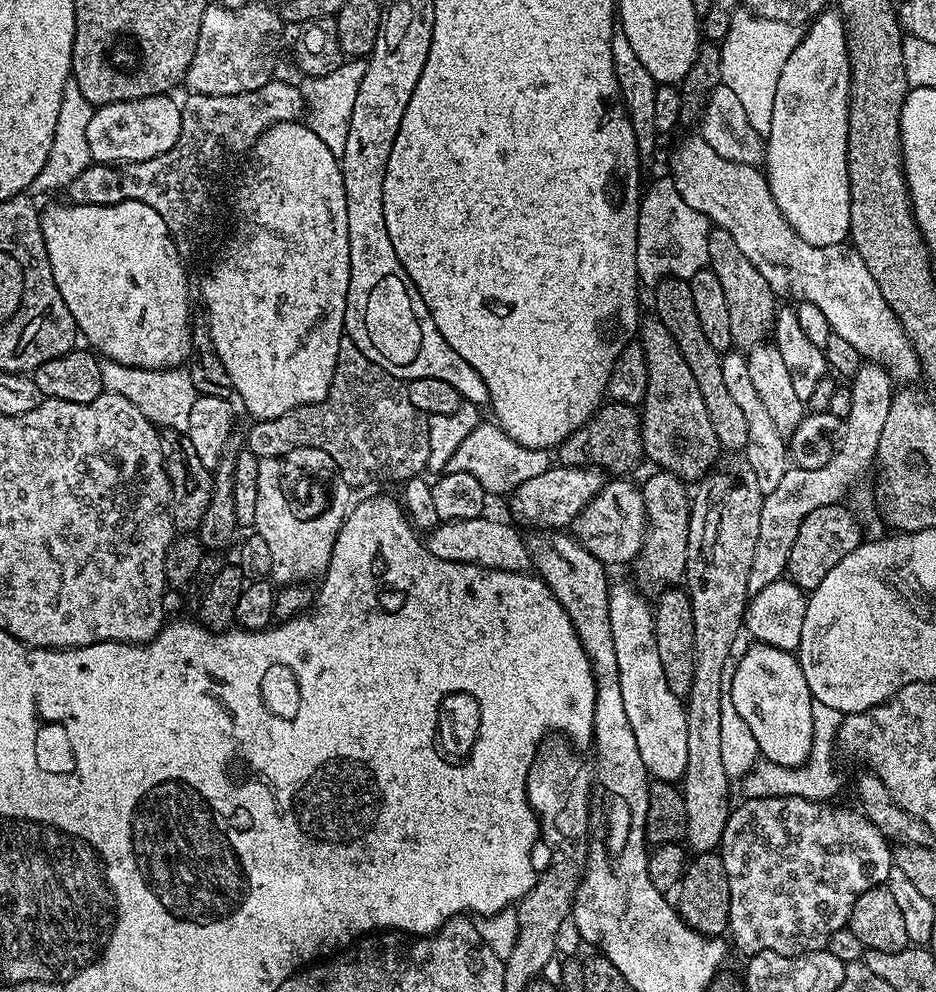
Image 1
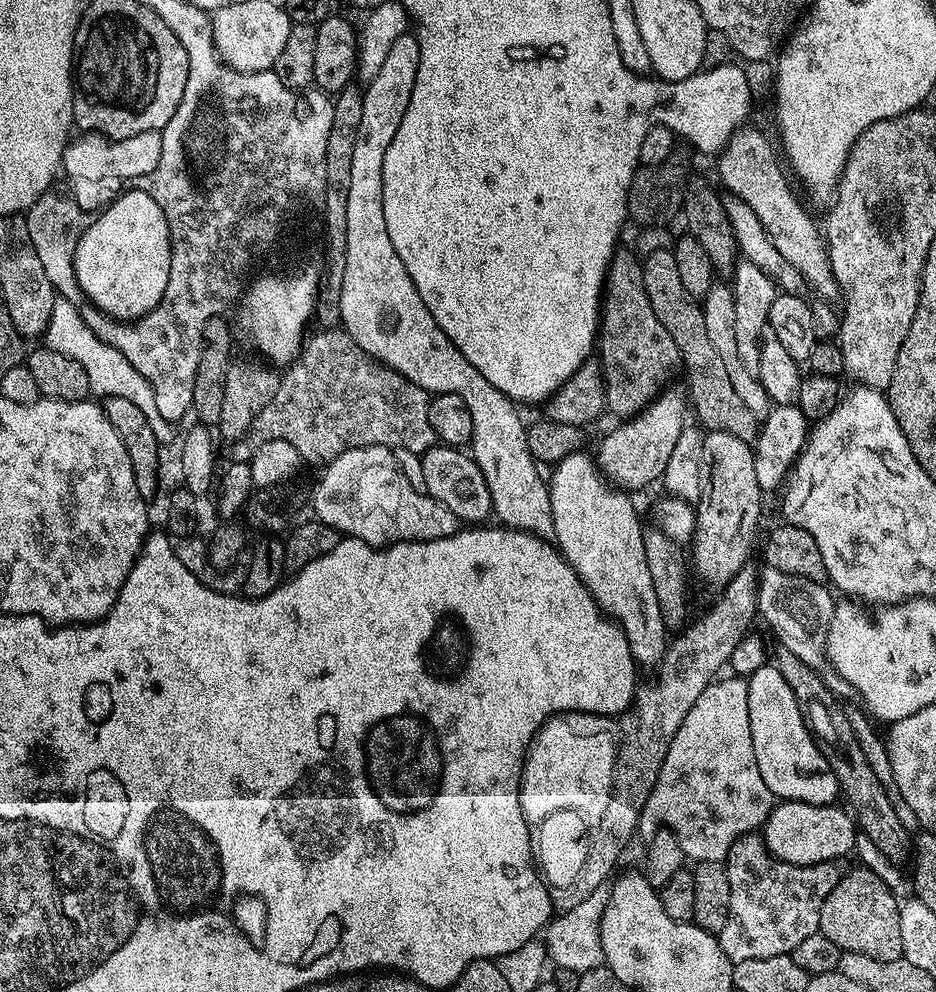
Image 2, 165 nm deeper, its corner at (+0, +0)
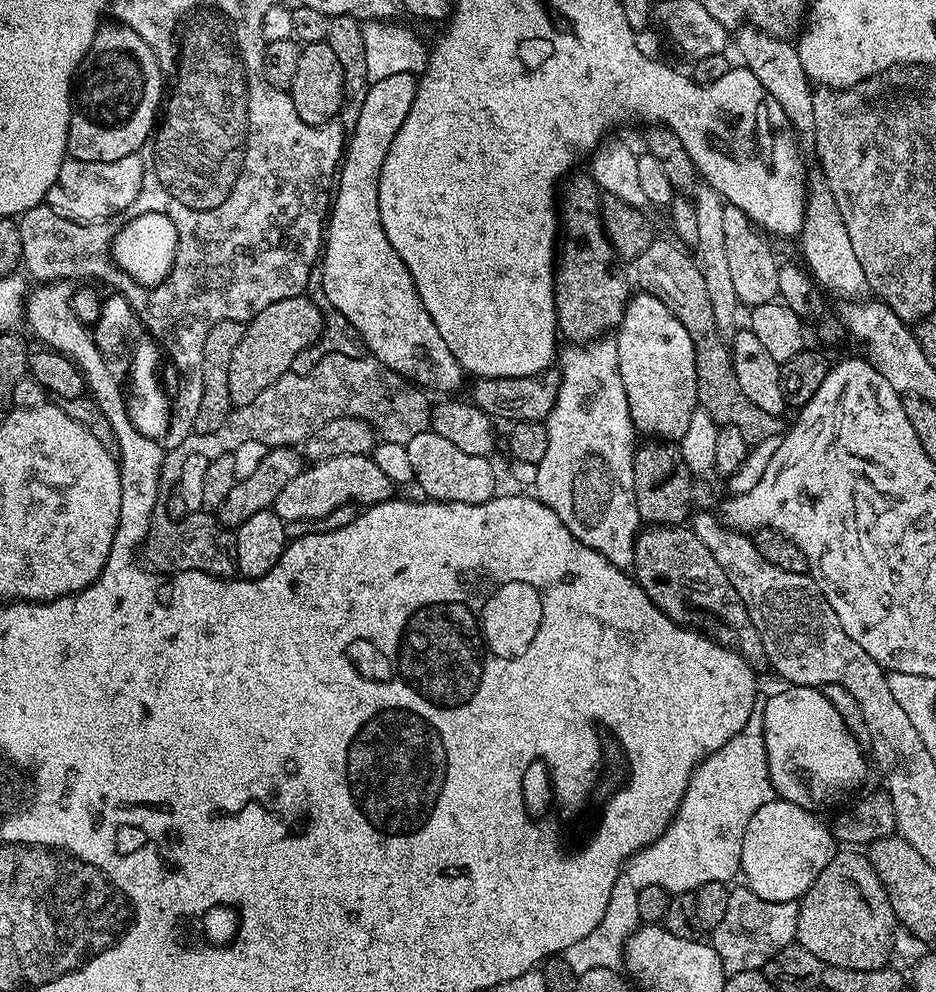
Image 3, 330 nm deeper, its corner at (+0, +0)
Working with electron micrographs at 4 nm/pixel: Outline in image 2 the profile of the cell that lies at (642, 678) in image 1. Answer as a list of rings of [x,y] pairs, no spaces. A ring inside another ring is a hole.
[[[587,451],[571,452],[566,458],[562,458],[560,463],[552,469],[552,479],[548,481],[548,493],[550,494],[550,506],[554,514],[554,542],[560,549],[561,556],[568,561],[569,566],[580,575],[580,580],[590,590],[590,594],[595,598],[596,605],[604,611],[604,615],[611,616],[619,624],[626,634],[626,642],[630,642],[630,654],[636,659],[637,665],[652,664],[659,665],[664,651],[668,649],[670,643],[670,632],[662,618],[662,610],[658,610],[658,594],[654,594],[654,581],[650,579],[650,566],[646,566],[646,546],[644,545],[644,528],[640,524],[640,516],[636,513],[636,508],[632,505],[632,500],[627,491],[621,490],[608,479],[602,471],[601,465],[595,459],[592,460],[586,454]]]

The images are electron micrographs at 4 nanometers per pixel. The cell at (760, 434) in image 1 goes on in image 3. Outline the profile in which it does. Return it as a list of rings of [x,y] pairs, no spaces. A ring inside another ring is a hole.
[[[700,182],[694,189],[694,218],[698,218],[698,242],[694,246],[694,259],[702,270],[702,279],[706,281],[706,290],[710,293],[710,307],[714,309],[714,322],[718,322],[718,330],[731,338],[738,331],[736,311],[742,308],[738,294],[734,294],[734,281],[730,278],[730,265],[726,258],[726,242],[724,240],[723,215],[725,199],[719,196],[710,185]]]

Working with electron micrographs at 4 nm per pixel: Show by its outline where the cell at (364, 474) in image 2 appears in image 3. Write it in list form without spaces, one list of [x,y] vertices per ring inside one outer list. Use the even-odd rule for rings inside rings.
[[[371,455],[335,456],[321,464],[305,467],[297,476],[286,482],[282,494],[278,494],[274,510],[286,522],[290,520],[322,519],[343,504],[371,506],[394,496],[394,485],[373,462]]]

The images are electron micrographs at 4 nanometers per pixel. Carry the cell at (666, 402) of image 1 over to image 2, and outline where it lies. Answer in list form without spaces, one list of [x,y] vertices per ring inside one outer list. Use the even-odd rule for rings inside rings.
[[[617,250],[612,256],[612,265],[608,267],[600,313],[598,359],[608,386],[607,411],[620,416],[616,418],[639,416],[667,385],[664,383],[668,375],[681,367],[680,351],[674,346],[674,338],[670,338],[666,326],[658,322],[654,306],[650,306],[641,257],[632,252]]]

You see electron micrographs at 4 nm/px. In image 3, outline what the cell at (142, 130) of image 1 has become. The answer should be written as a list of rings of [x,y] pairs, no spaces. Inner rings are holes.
[[[137,154],[118,158],[118,162],[78,162],[66,158],[58,170],[56,185],[48,191],[46,200],[63,216],[72,220],[83,222],[104,222],[107,216],[120,212],[123,208],[131,209],[135,205],[138,194],[142,190],[142,178],[144,177],[144,156]]]

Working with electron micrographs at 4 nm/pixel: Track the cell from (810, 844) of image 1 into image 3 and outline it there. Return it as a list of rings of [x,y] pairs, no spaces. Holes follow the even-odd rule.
[[[747,886],[733,887],[728,894],[726,918],[719,926],[711,929],[710,943],[728,976],[739,972],[758,972],[765,968],[786,946],[794,943],[798,930],[797,901],[764,901]]]

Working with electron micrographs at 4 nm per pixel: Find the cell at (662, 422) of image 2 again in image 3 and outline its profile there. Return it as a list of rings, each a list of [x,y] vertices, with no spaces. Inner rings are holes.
[[[643,290],[637,293],[629,299],[614,336],[632,426],[641,437],[678,442],[686,434],[690,417],[698,410],[694,342],[690,342],[686,326],[670,314],[666,302],[658,302],[658,298]]]

